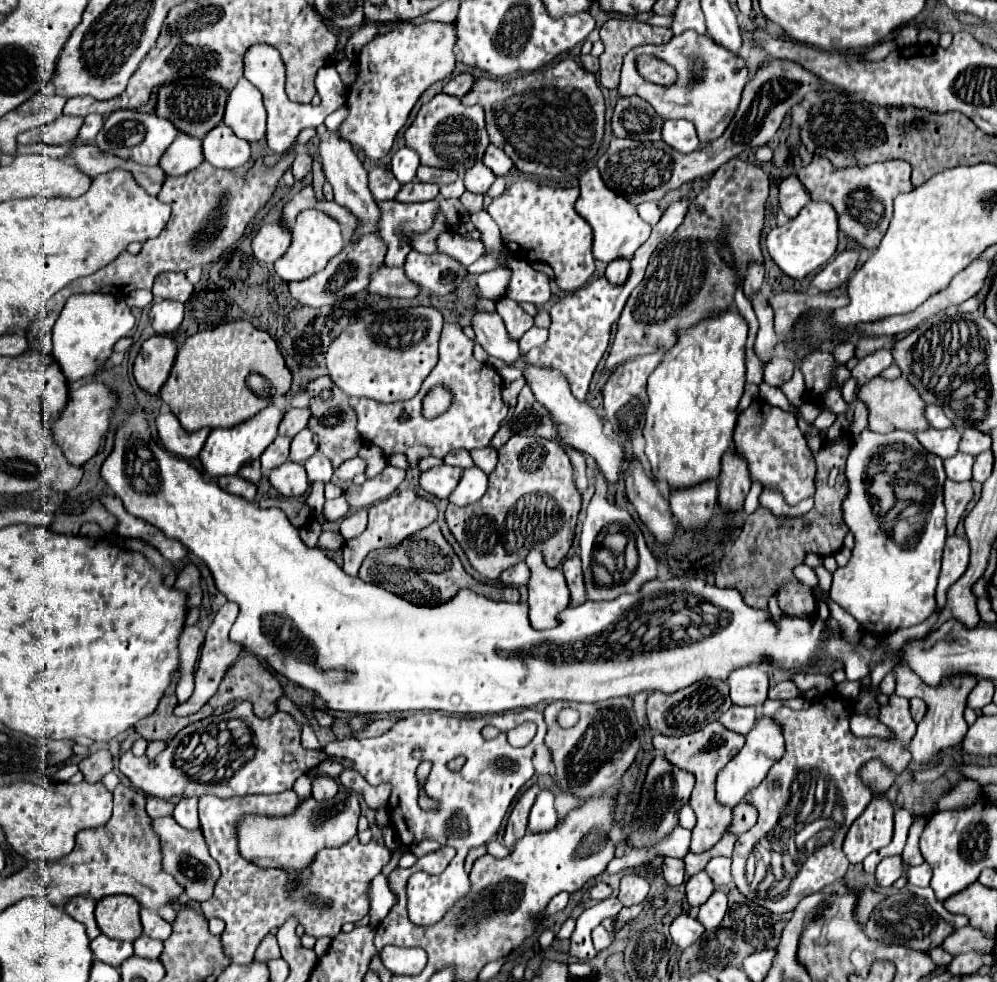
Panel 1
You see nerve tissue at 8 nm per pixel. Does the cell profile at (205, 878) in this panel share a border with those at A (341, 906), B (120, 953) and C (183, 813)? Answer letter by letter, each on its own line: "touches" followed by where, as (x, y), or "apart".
A: touches (214, 860)
B: apart
C: touches (181, 825)

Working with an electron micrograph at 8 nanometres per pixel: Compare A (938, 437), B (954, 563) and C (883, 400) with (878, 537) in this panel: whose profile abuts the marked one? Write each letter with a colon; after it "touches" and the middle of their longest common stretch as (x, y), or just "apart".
A: touches (920, 444)
B: touches (939, 573)
C: touches (891, 431)

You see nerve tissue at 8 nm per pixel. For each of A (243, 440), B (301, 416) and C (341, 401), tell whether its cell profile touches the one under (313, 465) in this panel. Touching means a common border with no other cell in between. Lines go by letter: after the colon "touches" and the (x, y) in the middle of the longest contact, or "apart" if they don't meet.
A: apart
B: apart
C: touches (327, 459)

